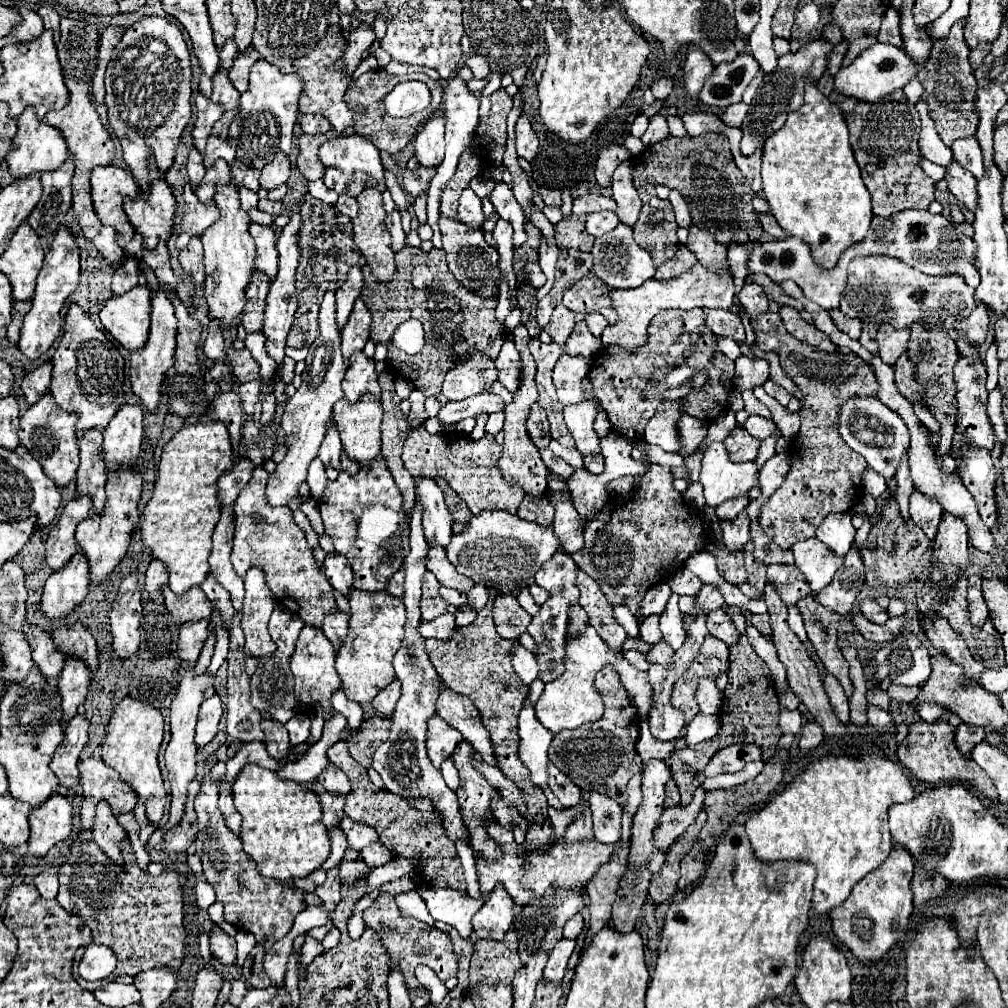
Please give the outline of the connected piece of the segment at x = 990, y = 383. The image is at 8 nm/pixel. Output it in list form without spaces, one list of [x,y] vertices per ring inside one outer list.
[[[993,342],[991,348],[987,350],[987,356],[985,356],[985,368],[987,368],[987,390],[993,390],[993,388],[997,386],[997,366],[999,366],[997,344]]]

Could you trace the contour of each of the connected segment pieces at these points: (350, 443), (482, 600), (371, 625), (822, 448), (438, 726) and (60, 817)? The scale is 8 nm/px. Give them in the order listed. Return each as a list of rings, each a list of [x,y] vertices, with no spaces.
[[[363,396],[355,404],[347,400],[335,404],[333,422],[341,432],[343,450],[361,466],[369,466],[381,452],[381,416],[383,408],[375,396]]]
[[[475,584],[475,586],[468,592],[467,602],[479,612],[481,608],[485,608],[487,598],[489,598],[489,590],[487,590],[487,586],[485,586],[485,584]]]
[[[355,588],[349,590],[347,600],[351,606],[349,632],[337,650],[335,670],[343,680],[343,692],[347,698],[359,704],[367,704],[377,696],[379,690],[395,680],[391,660],[403,640],[405,606],[401,598],[389,596],[387,592],[361,592]]]
[[[763,312],[751,322],[757,346],[777,352],[781,368],[799,386],[805,396],[805,408],[799,412],[801,430],[791,448],[791,470],[785,482],[773,492],[773,512],[761,512],[759,522],[767,536],[781,548],[791,548],[797,540],[813,538],[821,520],[831,512],[847,512],[861,500],[861,478],[867,468],[865,458],[853,452],[837,432],[841,402],[849,396],[877,396],[879,384],[873,370],[853,352],[819,352],[817,348],[789,336],[779,314]]]
[[[437,714],[427,720],[427,752],[435,768],[439,768],[441,762],[453,754],[461,738],[461,732],[445,724],[445,720],[441,720]]]
[[[53,794],[41,808],[35,808],[29,816],[31,836],[27,854],[43,858],[57,844],[71,834],[71,802],[65,796]]]

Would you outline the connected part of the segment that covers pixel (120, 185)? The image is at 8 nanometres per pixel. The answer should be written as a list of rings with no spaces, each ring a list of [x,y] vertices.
[[[97,166],[91,174],[91,196],[99,220],[115,228],[117,244],[125,244],[135,236],[133,226],[127,224],[127,214],[123,212],[123,198],[137,198],[139,188],[129,170],[117,166]]]

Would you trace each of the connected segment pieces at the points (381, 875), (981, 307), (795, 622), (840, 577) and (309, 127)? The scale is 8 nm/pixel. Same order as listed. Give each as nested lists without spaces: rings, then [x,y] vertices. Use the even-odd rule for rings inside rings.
[[[393,858],[389,864],[371,870],[371,874],[367,876],[367,880],[369,880],[369,888],[367,888],[367,892],[377,890],[383,882],[401,878],[401,876],[409,874],[411,870],[413,870],[413,866],[411,866],[411,860],[409,860],[409,858]]]
[[[977,304],[971,316],[961,322],[955,322],[953,328],[971,344],[985,342],[987,328],[989,328],[989,308],[985,308],[985,304]]]
[[[789,606],[789,618],[787,618],[787,622],[789,622],[789,628],[797,634],[797,638],[801,642],[805,642],[807,640],[807,632],[803,628],[803,618],[801,618],[797,606]]]
[[[853,544],[845,556],[845,564],[837,570],[833,582],[827,588],[823,588],[815,596],[815,600],[823,606],[829,606],[829,610],[845,616],[851,612],[863,584],[865,584],[863,562],[859,556],[859,546]]]
[[[303,114],[299,124],[305,134],[319,134],[319,132],[331,130],[331,124],[321,114]]]

